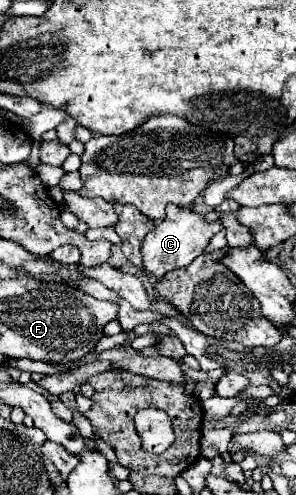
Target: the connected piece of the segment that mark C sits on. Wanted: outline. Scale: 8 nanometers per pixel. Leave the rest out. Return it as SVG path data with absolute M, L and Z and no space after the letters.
M168 205L166 219L162 223L158 223L156 229L144 237L144 243L142 243L144 269L160 279L168 271L192 263L198 255L204 253L212 235L222 229L224 229L222 221L206 221L206 217L202 213L196 213L196 211L184 209L184 207L176 207L176 205Z

